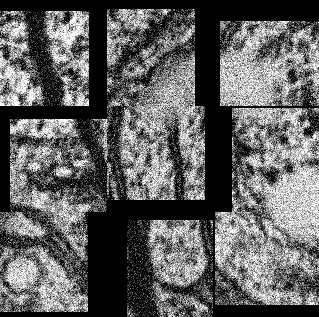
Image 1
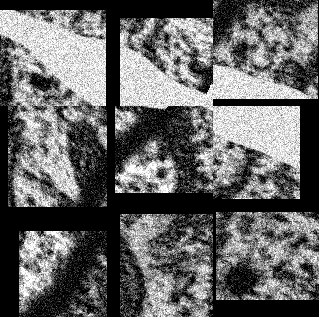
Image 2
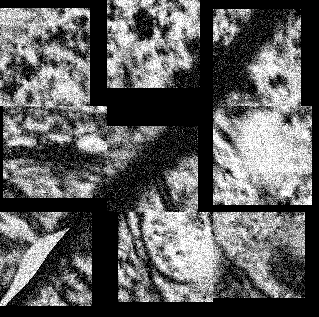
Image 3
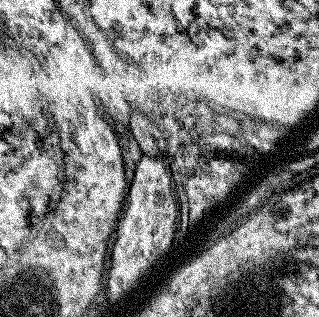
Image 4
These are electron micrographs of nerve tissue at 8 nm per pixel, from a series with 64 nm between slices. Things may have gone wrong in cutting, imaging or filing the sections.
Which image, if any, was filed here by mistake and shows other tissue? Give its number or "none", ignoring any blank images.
2

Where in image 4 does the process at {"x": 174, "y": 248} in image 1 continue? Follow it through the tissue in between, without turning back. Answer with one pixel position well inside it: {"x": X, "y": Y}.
{"x": 148, "y": 227}

